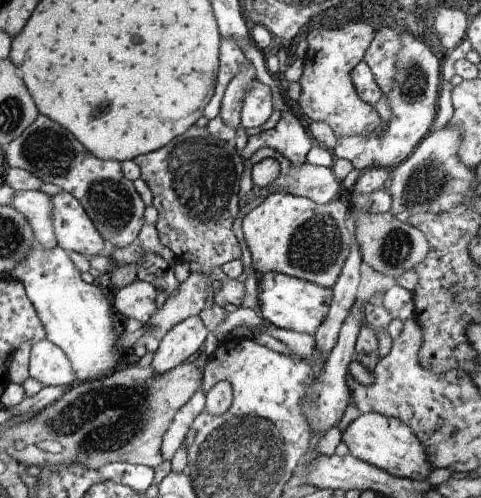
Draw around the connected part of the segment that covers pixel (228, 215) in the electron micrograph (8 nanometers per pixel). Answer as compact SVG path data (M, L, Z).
M191 126L184 134L177 136L166 146L140 156L133 161L141 170L142 180L153 192L152 205L158 211L158 238L162 246L174 252L177 262L198 262L202 265L201 273L210 276L215 267L221 267L231 260L240 260L242 250L232 232L232 224L240 212L240 178L244 171L244 160L236 150L232 141L220 140L206 127Z

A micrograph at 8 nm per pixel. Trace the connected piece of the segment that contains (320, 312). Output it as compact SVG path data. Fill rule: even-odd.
M278 272L258 274L257 298L261 317L269 324L302 334L314 335L330 310L333 292L313 282Z

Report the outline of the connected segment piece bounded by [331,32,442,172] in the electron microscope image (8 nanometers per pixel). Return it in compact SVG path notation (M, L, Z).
M400 33L402 48L398 52L396 76L392 90L386 93L388 106L392 110L386 130L376 138L368 136L346 136L339 138L331 152L339 158L350 160L361 172L372 166L393 170L402 164L416 148L416 145L429 133L437 114L437 99L442 84L442 60L425 46L416 33Z

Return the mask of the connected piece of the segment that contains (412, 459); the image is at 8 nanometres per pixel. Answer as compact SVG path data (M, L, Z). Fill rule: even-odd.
M378 413L361 414L354 422L346 426L341 440L348 446L349 454L354 458L386 470L396 477L402 476L402 478L410 478L418 482L426 481L428 474L433 470L423 444L398 418L388 418Z

